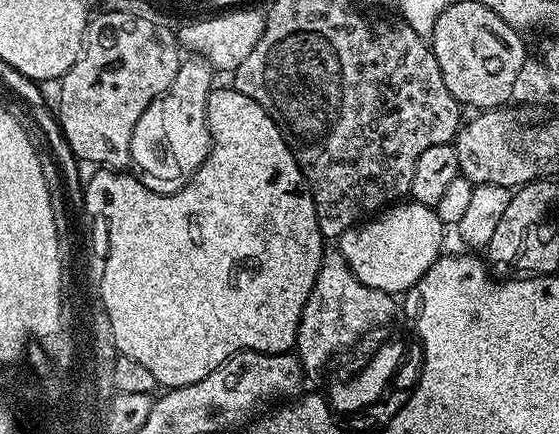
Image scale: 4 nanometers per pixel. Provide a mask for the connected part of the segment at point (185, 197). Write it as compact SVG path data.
M232 87L226 89L211 88L210 98L208 99L208 111L206 118L208 119L208 127L210 128L210 154L204 159L204 163L196 171L196 175L192 175L192 179L182 189L177 189L174 193L157 193L151 189L145 180L137 181L134 177L129 177L129 172L115 171L109 167L99 168L85 182L88 187L88 207L98 214L103 222L110 224L110 250L104 253L104 275L102 276L101 298L103 307L108 319L111 320L113 334L116 337L116 347L119 354L128 359L136 359L136 363L140 363L144 367L148 367L148 371L152 371L152 375L158 381L159 386L166 389L175 389L176 387L184 387L188 383L200 383L200 379L204 379L204 375L212 375L212 371L216 371L216 367L231 357L234 353L239 353L241 349L251 349L257 353L288 353L295 348L298 340L298 328L300 327L300 319L304 311L304 303L308 303L308 295L312 295L312 287L316 283L316 277L322 266L322 254L324 252L324 238L320 231L320 223L318 222L318 212L314 206L314 200L310 194L310 188L306 186L304 175L300 171L300 167L296 163L296 159L292 155L292 151L288 147L288 143L282 138L282 133L278 129L278 125L264 111L264 107L260 107L260 103L256 103L252 99L248 99L248 95L244 95L240 91L236 91Z

